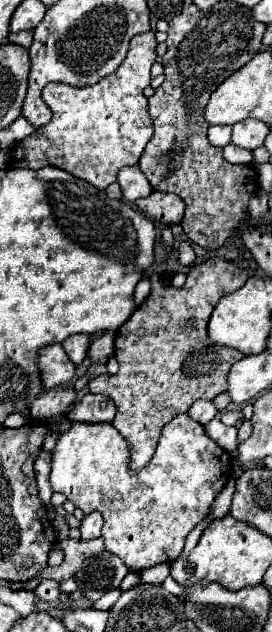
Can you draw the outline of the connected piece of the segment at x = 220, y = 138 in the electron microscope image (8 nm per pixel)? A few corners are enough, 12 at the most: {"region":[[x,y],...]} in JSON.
{"region":[[212,125],[208,139],[214,147],[230,143],[230,125]]}

